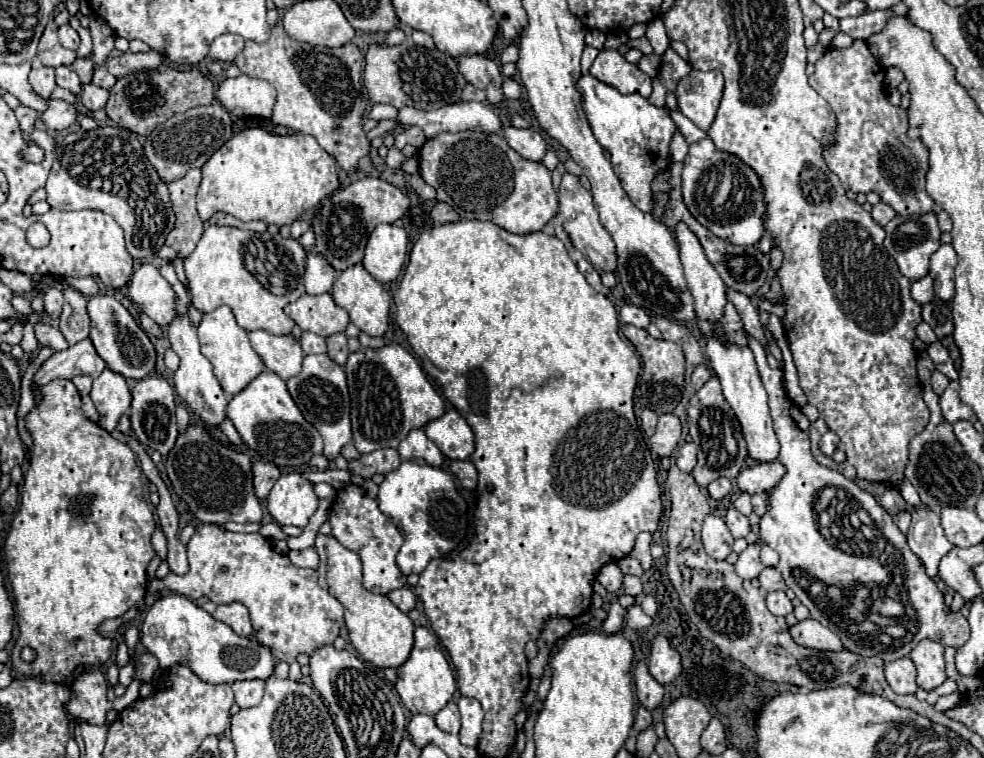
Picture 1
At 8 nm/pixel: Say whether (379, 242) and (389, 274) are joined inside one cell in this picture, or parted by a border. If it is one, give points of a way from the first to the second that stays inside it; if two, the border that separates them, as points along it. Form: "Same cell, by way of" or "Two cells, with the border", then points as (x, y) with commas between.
Same cell, by way of (385, 258)

